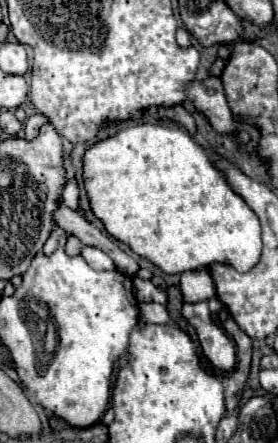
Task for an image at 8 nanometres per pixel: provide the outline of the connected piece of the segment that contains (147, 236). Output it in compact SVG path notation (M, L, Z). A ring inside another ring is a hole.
M136 123L130 125L126 129L120 129L116 135L94 143L86 155L84 155L84 185L90 197L90 205L94 215L104 223L106 231L116 237L118 241L126 243L132 247L134 253L138 253L140 257L146 257L148 261L152 261L156 267L160 267L164 273L184 273L184 271L192 271L198 267L208 267L212 263L226 263L230 267L234 267L240 273L250 271L262 255L262 239L260 239L260 221L258 215L246 205L246 201L234 193L234 189L230 187L230 183L226 181L224 173L214 165L214 161L208 157L208 153L204 151L204 147L200 147L190 135L188 131L175 125Z

